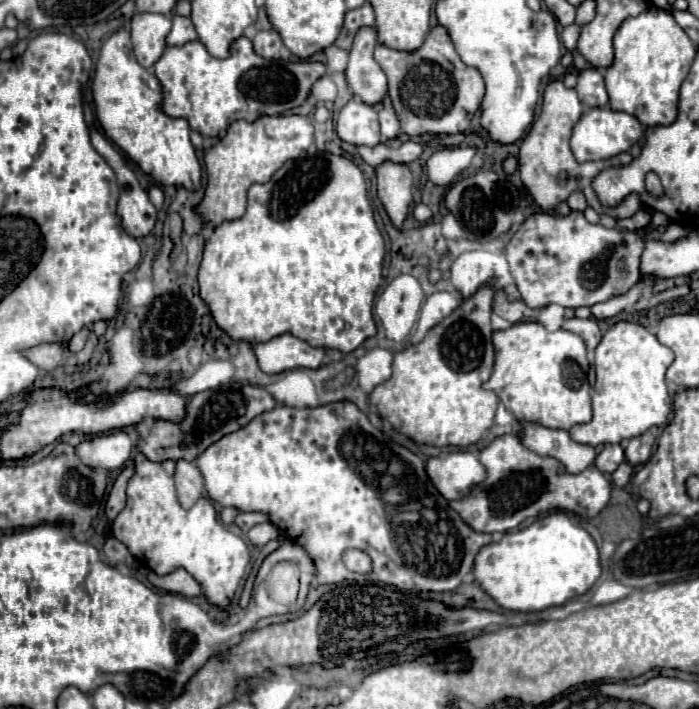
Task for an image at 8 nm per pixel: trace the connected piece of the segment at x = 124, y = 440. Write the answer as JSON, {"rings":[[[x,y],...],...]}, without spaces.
{"rings":[[[126,432],[100,434],[90,440],[82,440],[76,446],[80,460],[94,470],[116,470],[122,468],[132,454],[132,440]]]}

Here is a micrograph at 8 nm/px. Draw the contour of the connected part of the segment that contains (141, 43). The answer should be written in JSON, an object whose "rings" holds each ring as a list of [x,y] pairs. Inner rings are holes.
{"rings":[[[134,14],[130,22],[132,46],[136,60],[144,68],[152,68],[166,50],[166,34],[172,28],[172,20],[164,14]]]}

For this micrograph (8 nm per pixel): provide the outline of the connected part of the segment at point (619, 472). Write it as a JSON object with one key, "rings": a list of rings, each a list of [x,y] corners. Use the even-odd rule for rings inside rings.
{"rings":[[[622,462],[614,472],[612,472],[612,482],[616,486],[624,486],[632,476],[632,466],[628,462]]]}

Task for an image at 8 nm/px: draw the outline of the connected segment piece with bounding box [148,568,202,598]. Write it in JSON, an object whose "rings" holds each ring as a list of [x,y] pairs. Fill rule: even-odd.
{"rings":[[[178,568],[176,572],[170,572],[166,576],[158,576],[156,572],[150,572],[148,580],[150,580],[150,584],[154,584],[160,590],[176,592],[176,594],[182,594],[182,596],[188,596],[188,598],[202,594],[200,584],[184,568]]]}

